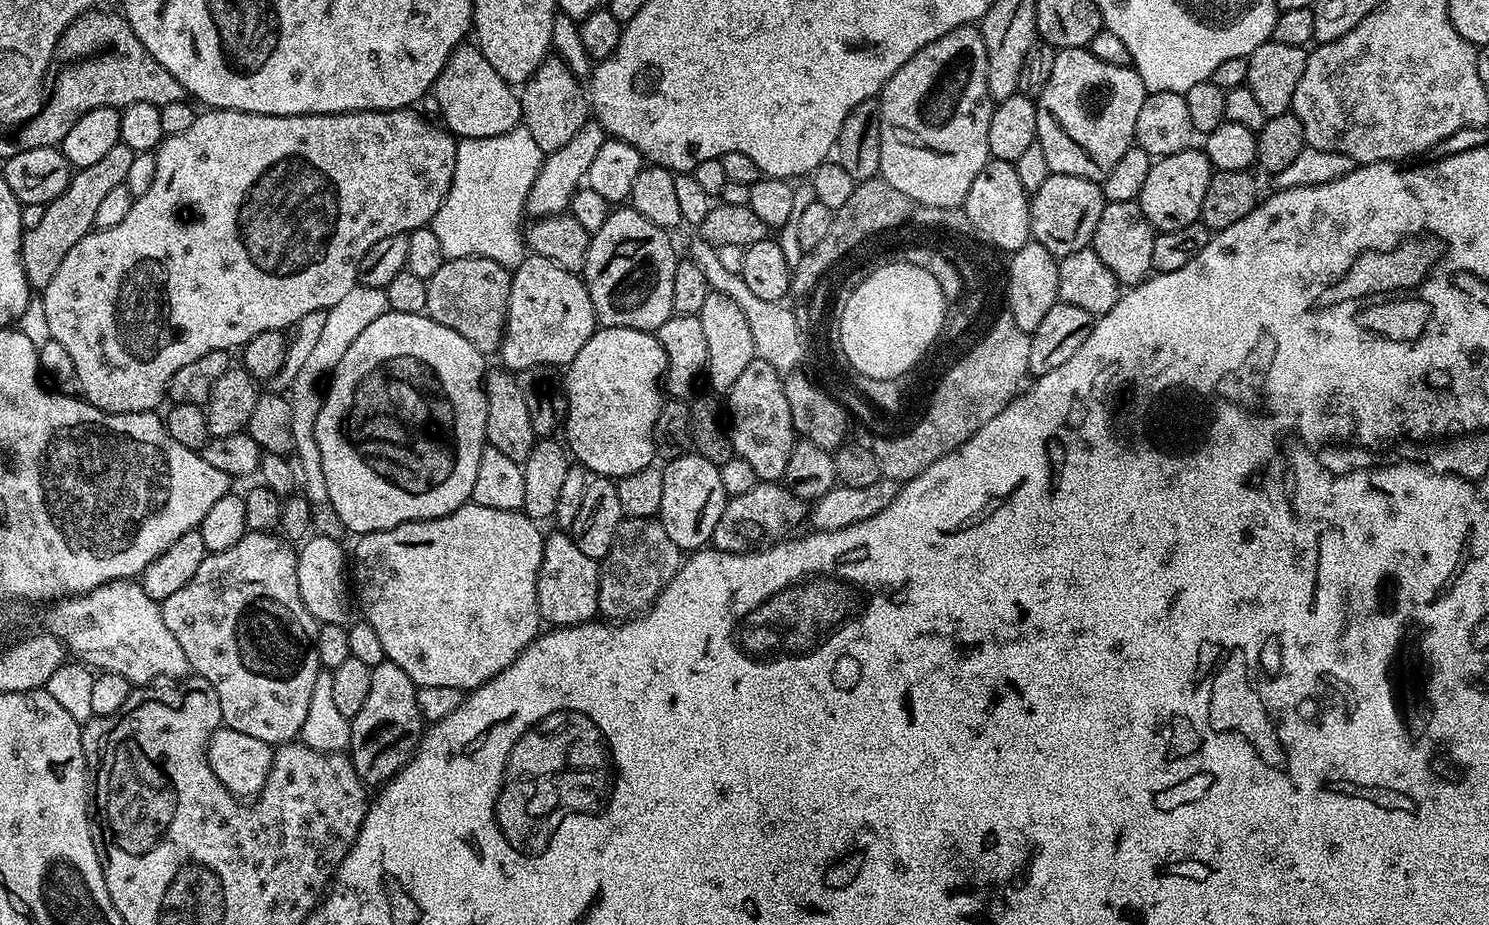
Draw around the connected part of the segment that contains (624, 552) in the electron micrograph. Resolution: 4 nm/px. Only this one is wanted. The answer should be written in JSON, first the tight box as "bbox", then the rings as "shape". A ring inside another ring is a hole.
{"bbox":[599,518,682,622],"shape":[[[625,518],[620,522],[614,542],[599,561],[599,615],[608,622],[631,620],[651,608],[660,592],[678,574],[682,553],[656,518]]]}

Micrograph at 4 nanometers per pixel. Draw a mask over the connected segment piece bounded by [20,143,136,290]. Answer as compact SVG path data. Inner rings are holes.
M122 143L114 145L100 161L94 162L94 166L75 169L66 190L44 205L45 214L39 219L38 226L25 231L20 238L20 261L29 289L44 289L50 278L54 278L62 258L70 254L70 246L93 231L94 213L98 211L98 205L104 201L106 194L110 194L110 190L114 190L114 186L124 182L135 157L136 153L130 146Z

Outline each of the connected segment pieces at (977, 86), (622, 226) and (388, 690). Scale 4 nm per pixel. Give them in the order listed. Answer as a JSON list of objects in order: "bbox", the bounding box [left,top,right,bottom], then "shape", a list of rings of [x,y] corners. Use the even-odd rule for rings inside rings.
[{"bbox":[879,26,994,208],"shape":[[[965,26],[942,34],[934,42],[922,46],[884,84],[880,102],[880,155],[879,175],[894,190],[902,190],[918,204],[960,208],[970,190],[970,182],[978,178],[978,170],[989,162],[986,134],[994,101],[986,86],[986,42],[982,42],[979,27]]]},{"bbox":[582,206,678,332],"shape":[[[631,206],[609,211],[602,230],[591,233],[582,279],[601,325],[652,332],[672,317],[678,253],[668,236],[665,229],[642,218]]]},{"bbox":[348,659,426,786],"shape":[[[390,659],[371,668],[370,694],[362,710],[351,717],[351,730],[348,748],[350,759],[358,778],[366,786],[383,786],[398,775],[412,758],[416,745],[426,728],[426,721],[418,710],[416,683]]]}]

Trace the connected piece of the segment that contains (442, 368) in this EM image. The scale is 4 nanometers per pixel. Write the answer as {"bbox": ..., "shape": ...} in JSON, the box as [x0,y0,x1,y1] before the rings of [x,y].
{"bbox":[314,310,488,534],"shape":[[[390,310],[382,314],[382,318],[370,322],[370,326],[366,326],[366,330],[362,330],[362,334],[354,338],[350,350],[342,354],[342,362],[338,362],[338,366],[330,373],[323,393],[324,401],[318,410],[318,422],[314,422],[314,438],[318,442],[318,454],[322,454],[322,475],[326,477],[326,490],[330,493],[330,502],[341,525],[347,531],[349,528],[355,534],[381,532],[406,522],[442,518],[471,501],[474,478],[478,478],[478,462],[486,447],[488,407],[484,397],[484,360],[482,353],[470,346],[470,342],[466,342],[462,334],[454,334],[454,330],[434,322],[427,314],[398,314]]]}

